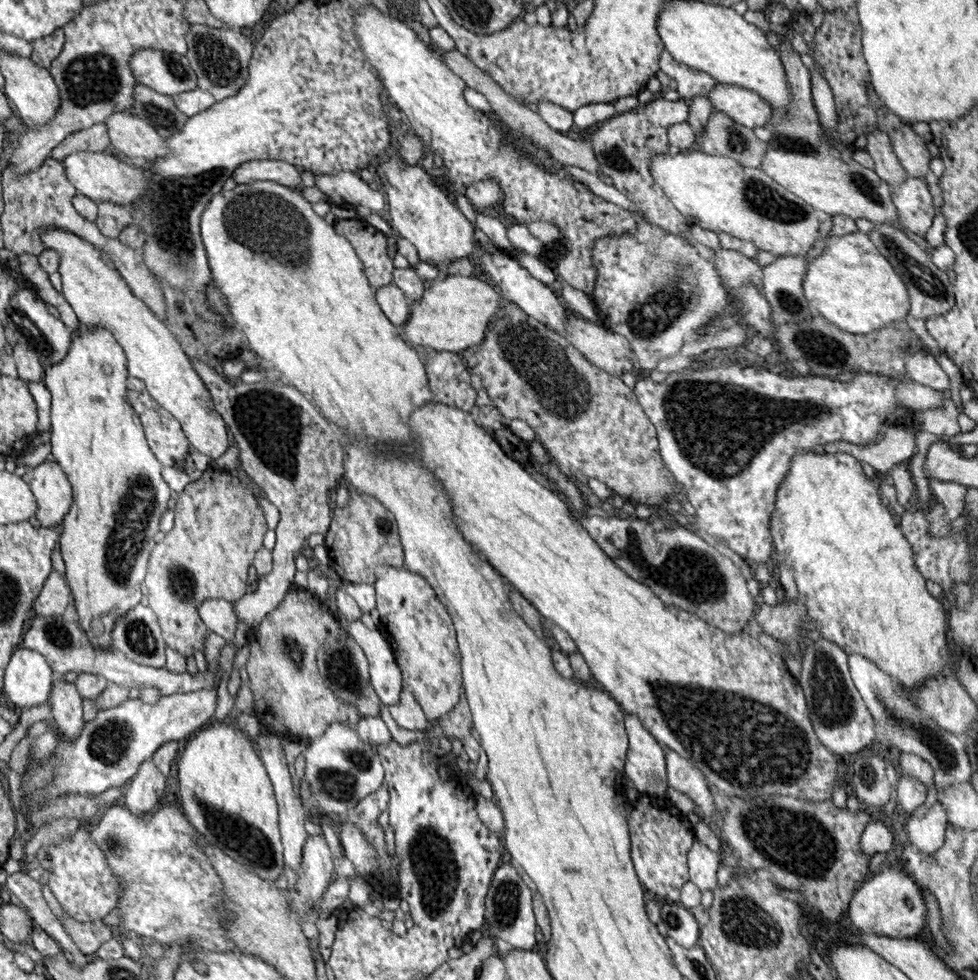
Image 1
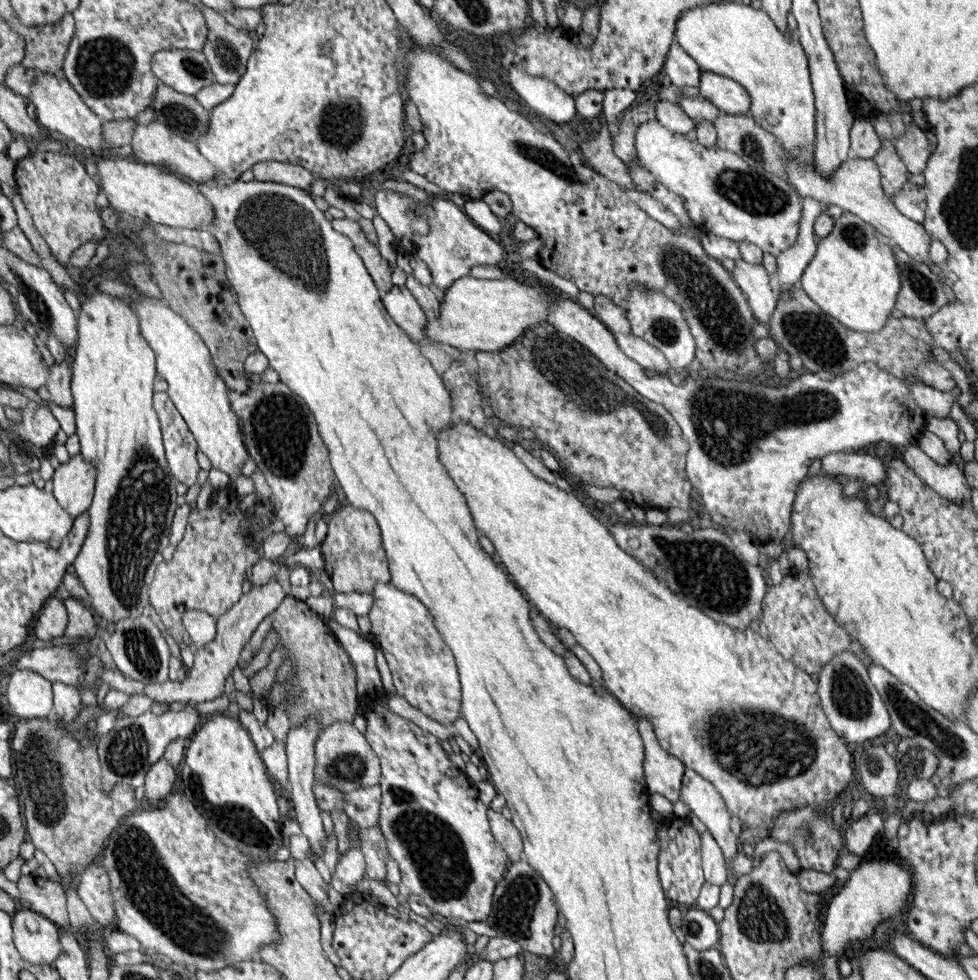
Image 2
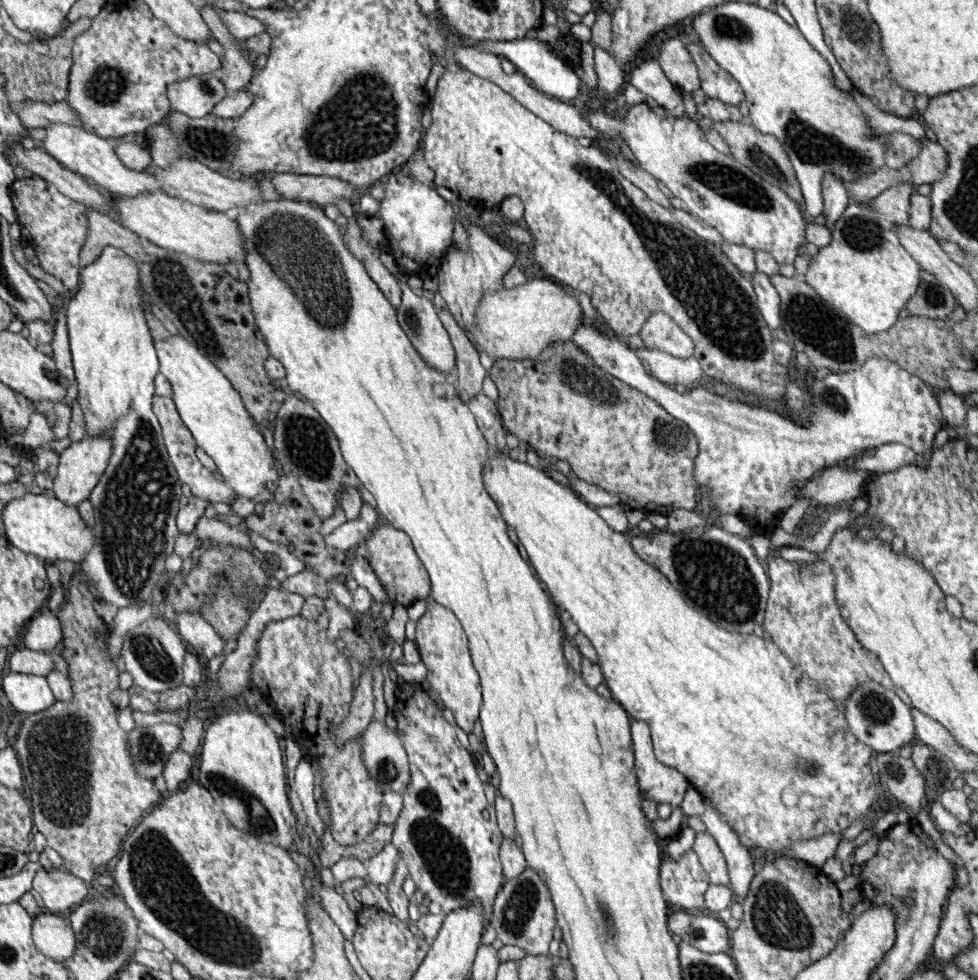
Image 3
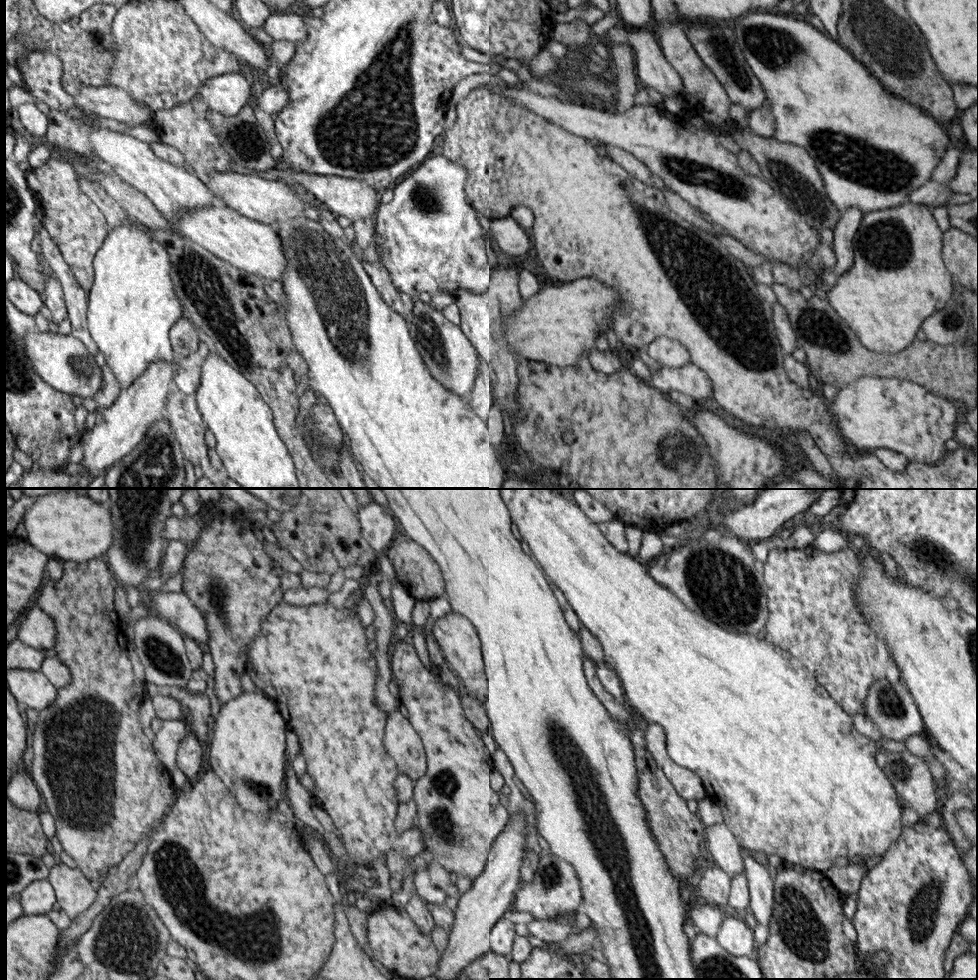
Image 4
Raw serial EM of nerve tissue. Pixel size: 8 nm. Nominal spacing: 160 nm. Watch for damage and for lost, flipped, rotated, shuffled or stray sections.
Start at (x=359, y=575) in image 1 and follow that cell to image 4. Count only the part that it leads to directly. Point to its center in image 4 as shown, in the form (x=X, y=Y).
(x=422, y=577)

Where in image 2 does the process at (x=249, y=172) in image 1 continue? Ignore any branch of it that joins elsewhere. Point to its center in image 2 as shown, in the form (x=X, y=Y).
(x=292, y=175)

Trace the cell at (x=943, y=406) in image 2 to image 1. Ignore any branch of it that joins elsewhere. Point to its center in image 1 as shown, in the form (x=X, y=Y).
(x=917, y=397)

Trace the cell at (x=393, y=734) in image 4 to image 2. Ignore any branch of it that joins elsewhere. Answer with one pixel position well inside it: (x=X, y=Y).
(x=344, y=757)

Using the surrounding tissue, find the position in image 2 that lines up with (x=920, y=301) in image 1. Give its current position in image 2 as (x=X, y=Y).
(x=895, y=289)

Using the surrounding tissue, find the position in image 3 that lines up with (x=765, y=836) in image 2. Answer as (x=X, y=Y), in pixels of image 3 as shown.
(x=769, y=838)

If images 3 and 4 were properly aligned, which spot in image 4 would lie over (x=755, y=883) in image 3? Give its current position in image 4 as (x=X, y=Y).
(x=764, y=886)

